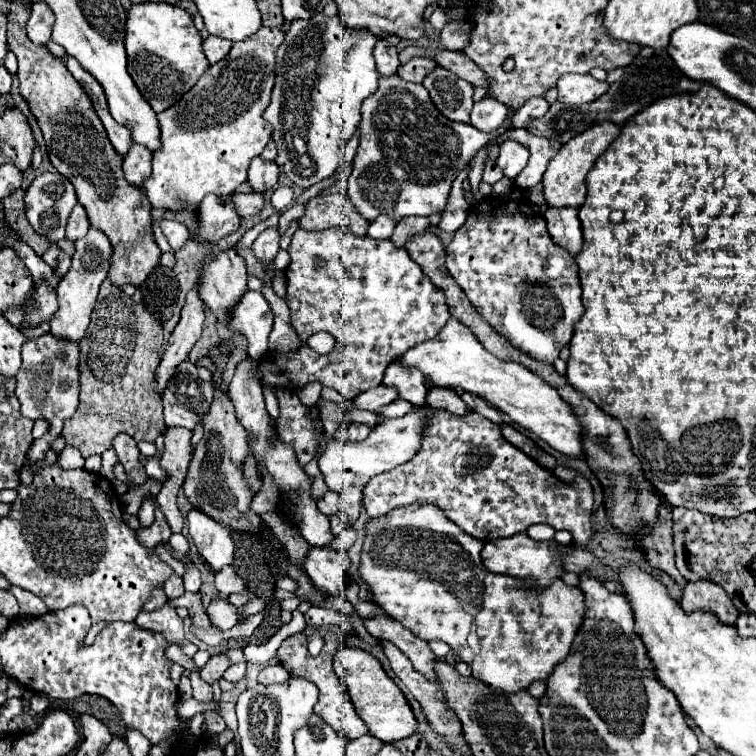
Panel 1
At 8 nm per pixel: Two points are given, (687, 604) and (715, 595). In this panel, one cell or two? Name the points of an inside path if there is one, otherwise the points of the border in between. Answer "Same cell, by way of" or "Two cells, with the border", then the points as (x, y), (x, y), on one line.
Same cell, by way of (702, 603)

